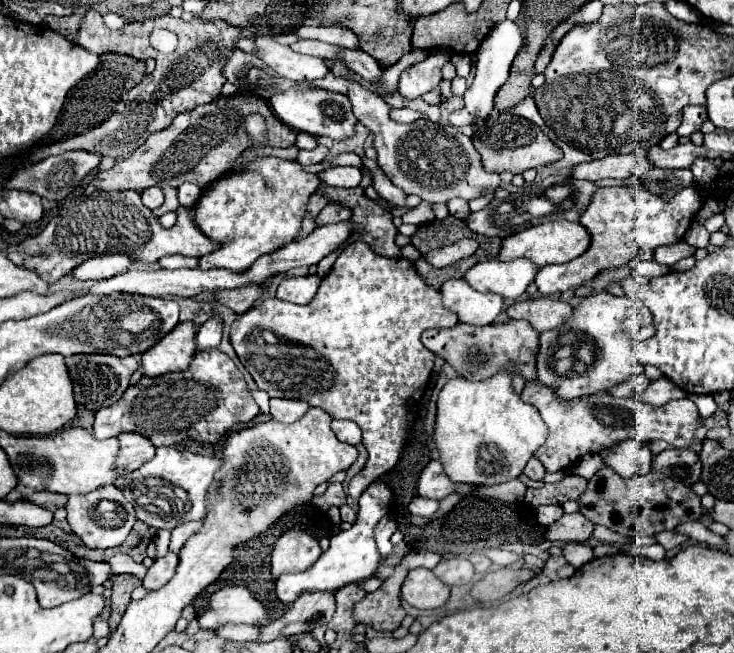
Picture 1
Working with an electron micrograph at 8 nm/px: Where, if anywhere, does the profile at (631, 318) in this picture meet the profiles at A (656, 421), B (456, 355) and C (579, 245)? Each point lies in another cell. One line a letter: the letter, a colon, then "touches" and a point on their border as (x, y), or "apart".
A: touches (569, 399)
B: touches (536, 356)
C: apart

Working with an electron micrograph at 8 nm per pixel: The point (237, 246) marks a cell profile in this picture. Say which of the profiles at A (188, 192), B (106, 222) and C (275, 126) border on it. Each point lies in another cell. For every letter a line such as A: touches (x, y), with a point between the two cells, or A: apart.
A: touches (197, 198)
B: touches (204, 235)
C: touches (215, 179)

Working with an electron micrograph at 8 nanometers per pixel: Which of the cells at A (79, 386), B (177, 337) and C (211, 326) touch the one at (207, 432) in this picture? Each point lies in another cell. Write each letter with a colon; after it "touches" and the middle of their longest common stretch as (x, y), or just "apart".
A: touches (113, 403)
B: touches (173, 371)
C: touches (208, 347)

